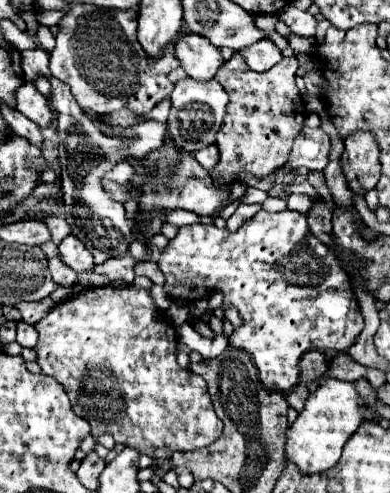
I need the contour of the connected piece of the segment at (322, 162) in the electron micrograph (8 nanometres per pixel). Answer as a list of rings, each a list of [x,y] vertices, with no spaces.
[[[306,126],[292,146],[292,154],[286,162],[286,168],[292,170],[304,166],[308,170],[324,170],[328,164],[328,150],[330,150],[328,134],[320,126],[318,128]]]

